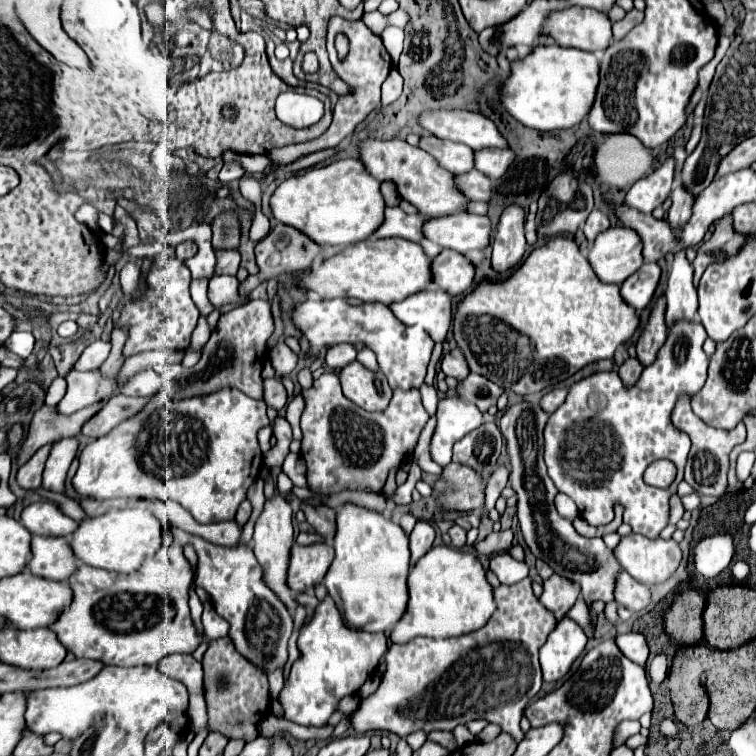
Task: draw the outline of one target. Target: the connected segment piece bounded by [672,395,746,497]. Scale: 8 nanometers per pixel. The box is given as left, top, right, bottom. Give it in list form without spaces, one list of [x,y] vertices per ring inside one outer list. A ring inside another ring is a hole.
[[[680,395],[678,403],[672,411],[672,425],[682,431],[688,433],[692,447],[690,447],[690,455],[686,461],[686,471],[684,471],[684,481],[688,481],[696,493],[700,495],[714,495],[714,497],[722,497],[726,491],[726,473],[728,473],[728,455],[730,451],[738,445],[744,443],[746,439],[746,427],[744,423],[738,423],[732,431],[724,431],[724,429],[712,429],[708,427],[702,419],[698,419],[692,409],[690,409],[690,397],[688,395]]]

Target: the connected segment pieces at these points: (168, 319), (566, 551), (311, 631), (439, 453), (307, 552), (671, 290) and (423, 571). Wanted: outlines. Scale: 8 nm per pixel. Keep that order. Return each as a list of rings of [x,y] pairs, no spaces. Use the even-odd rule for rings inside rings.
[[[166,255],[160,261],[154,261],[150,265],[148,277],[146,277],[146,289],[142,297],[126,301],[120,319],[114,327],[124,327],[128,331],[128,339],[124,343],[122,355],[130,357],[136,353],[148,351],[160,351],[162,347],[168,349],[186,349],[190,343],[190,335],[198,323],[198,307],[194,305],[190,297],[190,271],[180,265],[178,261]]]
[[[520,401],[516,405],[506,407],[504,415],[498,421],[500,431],[506,437],[506,447],[510,455],[510,465],[512,465],[510,483],[518,495],[518,523],[524,541],[536,557],[540,557],[554,569],[554,573],[580,585],[582,597],[588,603],[588,607],[594,601],[610,603],[614,599],[612,591],[620,565],[602,539],[588,539],[578,535],[572,523],[566,517],[558,515],[554,507],[556,487],[548,479],[546,465],[542,459],[544,453],[542,431],[546,421],[548,421],[548,413],[542,411],[538,403],[530,403],[530,401]]]
[[[330,597],[322,599],[314,615],[298,635],[300,657],[292,663],[290,677],[278,697],[284,707],[284,717],[298,725],[326,725],[342,697],[352,695],[378,667],[380,657],[388,649],[384,633],[366,633],[346,627],[340,611]]]
[[[444,397],[438,401],[436,429],[430,441],[430,457],[438,465],[448,465],[452,457],[452,445],[480,427],[484,421],[478,407],[462,401],[460,397]]]
[[[294,543],[290,549],[290,571],[286,583],[294,593],[302,593],[316,583],[320,583],[334,559],[334,549],[330,545],[310,545],[302,547]]]
[[[686,249],[678,251],[674,257],[670,275],[668,275],[668,287],[666,287],[666,323],[674,321],[692,321],[698,309],[698,297],[696,287],[692,283],[694,269],[686,259]]]
[[[446,545],[432,547],[422,559],[418,559],[408,577],[408,595],[406,613],[390,633],[392,643],[408,643],[418,635],[432,639],[466,635],[480,629],[494,613],[492,587],[484,577],[484,567],[478,557]]]

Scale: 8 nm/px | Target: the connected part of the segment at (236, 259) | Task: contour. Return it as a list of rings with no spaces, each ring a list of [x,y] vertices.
[[[214,249],[217,265],[215,275],[227,274],[235,276],[240,267],[240,253],[238,251],[226,251],[226,249]]]

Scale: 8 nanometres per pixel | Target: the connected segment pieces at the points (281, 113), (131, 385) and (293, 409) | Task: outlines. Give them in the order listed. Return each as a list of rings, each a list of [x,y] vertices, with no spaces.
[[[286,91],[276,99],[276,117],[292,127],[310,127],[320,121],[324,105],[310,95]]]
[[[146,369],[146,371],[140,371],[134,377],[130,377],[130,381],[126,381],[120,387],[120,393],[138,395],[138,397],[150,397],[160,389],[160,385],[162,385],[160,375],[156,371],[152,371],[152,369]]]
[[[296,395],[288,403],[288,407],[286,407],[286,419],[292,425],[292,431],[294,431],[294,439],[296,441],[302,439],[302,433],[300,433],[300,415],[302,415],[302,411],[304,411],[304,399],[302,399],[302,395]]]

